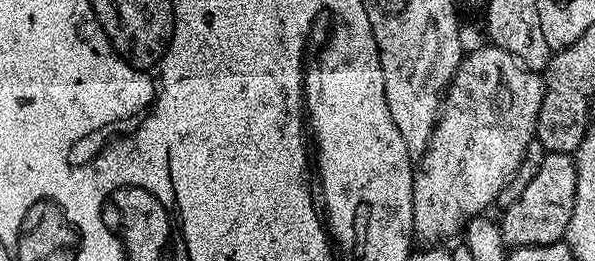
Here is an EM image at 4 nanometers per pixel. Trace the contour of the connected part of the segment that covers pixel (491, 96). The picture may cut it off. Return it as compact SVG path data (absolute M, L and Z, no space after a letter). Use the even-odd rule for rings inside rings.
M488 47L489 49L477 49L473 54L466 56L462 60L461 66L457 69L453 81L448 85L448 90L443 97L443 108L440 110L437 128L433 132L433 138L429 143L429 148L419 161L419 172L413 179L413 224L418 230L421 229L425 233L451 233L464 221L476 218L478 215L484 214L485 208L496 202L499 191L503 191L503 187L511 179L511 175L515 175L515 171L519 167L519 163L523 159L523 155L527 151L529 144L535 140L537 135L537 120L539 119L539 107L543 103L543 95L545 94L545 82L540 72L531 70L527 66L522 65L515 55L511 55L507 51L496 47Z

